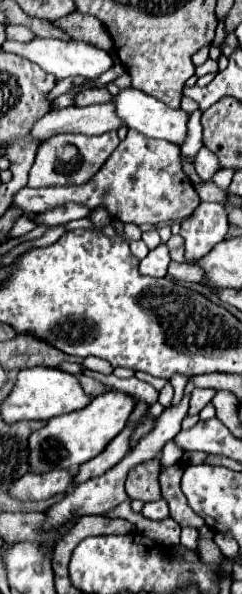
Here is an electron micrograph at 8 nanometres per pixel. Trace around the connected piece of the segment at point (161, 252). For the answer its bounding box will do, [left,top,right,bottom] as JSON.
[140,243,170,277]

